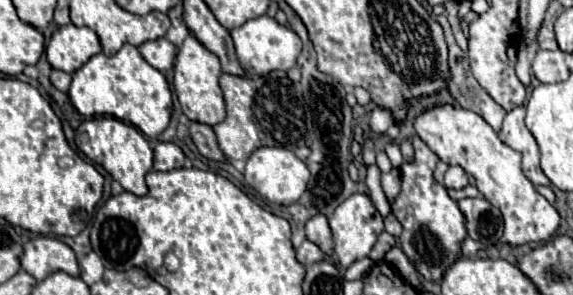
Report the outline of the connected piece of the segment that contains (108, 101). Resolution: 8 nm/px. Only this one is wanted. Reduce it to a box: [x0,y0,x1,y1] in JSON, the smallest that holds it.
[69,44,173,138]

